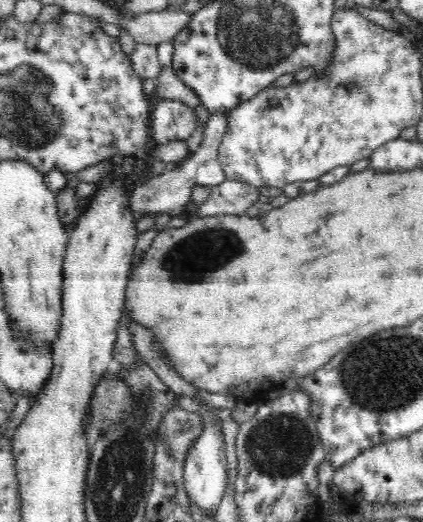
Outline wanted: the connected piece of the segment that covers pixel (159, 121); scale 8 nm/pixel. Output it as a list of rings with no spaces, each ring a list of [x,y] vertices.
[[[155,99],[153,102],[150,129],[157,144],[185,141],[198,127],[194,110],[180,100]]]

